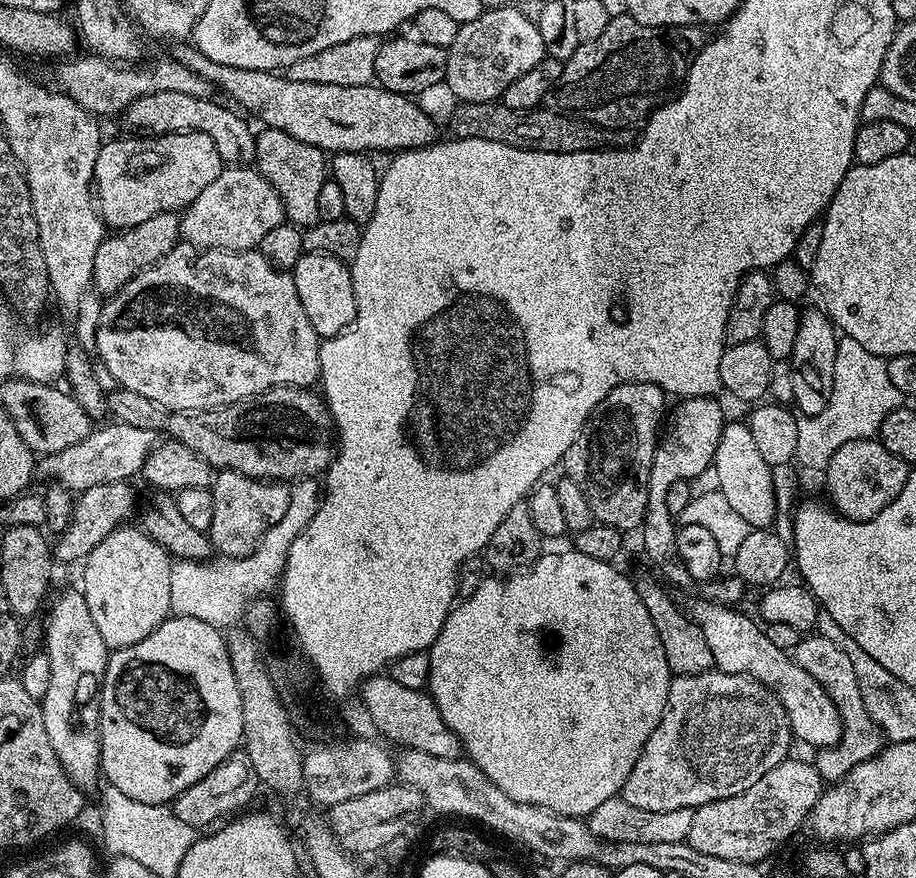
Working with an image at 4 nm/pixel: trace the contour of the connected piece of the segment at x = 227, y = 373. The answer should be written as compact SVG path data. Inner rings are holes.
M181 242L170 250L161 260L149 268L143 268L126 286L122 286L103 301L101 321L94 335L96 352L104 363L104 368L116 379L115 383L126 390L134 390L134 394L142 394L142 398L150 398L158 406L170 412L201 412L207 408L220 408L223 404L236 404L239 400L250 400L261 396L271 388L296 387L311 389L320 378L320 345L322 337L310 326L310 318L306 318L306 310L302 310L302 302L298 299L298 290L294 286L291 271L281 270L269 262L258 250L247 252L225 252L222 248L209 248L201 251L194 245Z

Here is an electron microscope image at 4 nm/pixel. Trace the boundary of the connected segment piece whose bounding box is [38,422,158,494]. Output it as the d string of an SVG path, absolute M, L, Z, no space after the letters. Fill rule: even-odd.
M108 422L105 428L97 427L91 436L87 436L82 442L78 442L74 446L66 446L66 450L55 454L48 454L39 461L39 475L49 476L52 482L63 486L73 494L79 494L90 490L90 486L102 486L102 482L118 482L119 480L128 482L133 478L139 477L144 471L144 463L149 453L158 443L157 433L150 430L138 430L138 426L126 426L125 424L117 424Z

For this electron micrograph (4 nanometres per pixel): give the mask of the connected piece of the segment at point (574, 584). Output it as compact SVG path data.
M569 550L569 552L545 551L531 568L521 570L515 574L505 575L503 578L486 578L482 582L482 586L478 586L478 590L474 590L474 594L461 599L453 607L452 611L449 612L446 622L438 634L438 638L432 643L432 647L428 652L428 657L430 658L430 678L428 679L427 691L430 693L432 701L438 706L438 710L446 722L446 726L460 739L463 755L471 763L476 764L484 772L486 778L490 778L490 782L494 782L494 786L498 786L498 790L502 790L502 794L514 798L514 802L533 804L539 808L549 808L560 816L587 818L591 812L598 810L598 806L602 806L602 802L606 802L610 798L623 793L626 778L630 778L630 770L634 770L634 762L638 758L638 754L642 754L642 746L646 746L646 738L650 738L650 734L654 734L654 726L658 726L658 718L662 718L662 710L666 706L666 694L668 693L668 685L670 683L666 654L658 642L658 630L654 630L654 622L650 618L649 612L646 611L646 606L642 606L642 598L638 598L638 590L635 583L631 579L627 580L615 568L616 566L612 562L598 562L598 558L586 558L586 554L575 550Z

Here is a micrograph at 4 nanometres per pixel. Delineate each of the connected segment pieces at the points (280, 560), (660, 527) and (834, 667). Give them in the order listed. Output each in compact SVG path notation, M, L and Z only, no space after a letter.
M316 478L296 480L289 487L288 493L290 506L286 506L286 514L282 514L279 522L274 522L274 526L264 531L262 538L256 543L256 549L249 556L230 556L215 558L216 560L176 560L173 563L170 570L171 615L198 618L221 630L231 629L241 623L246 611L246 601L267 593L264 591L271 584L273 587L283 576L294 538L298 538L302 530L306 530L310 518L314 518L322 503L322 484Z
M688 396L677 401L675 403L677 405L673 410L671 407L663 423L654 454L654 462L650 466L650 478L646 490L646 510L642 525L644 552L648 555L649 562L657 568L655 571L673 589L693 587L694 582L676 556L678 524L670 514L670 510L666 510L666 490L670 490L670 487L680 480L690 481L698 474L711 469L726 423L726 416L717 402L718 400L711 396Z
M817 634L805 635L794 649L794 659L810 678L814 678L826 690L836 709L840 712L840 721L844 729L840 735L840 743L835 748L821 748L815 753L814 763L821 781L839 782L854 766L872 759L881 748L885 747L886 740L880 728L871 720L858 690L858 681L854 678L853 665L848 655L829 639Z

